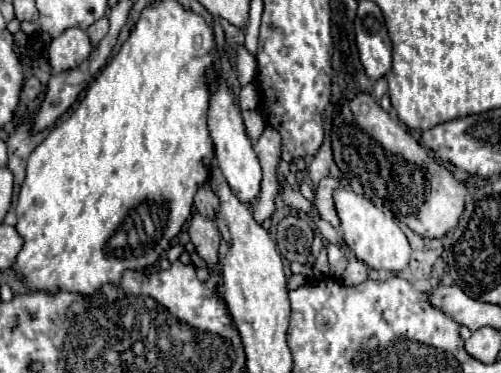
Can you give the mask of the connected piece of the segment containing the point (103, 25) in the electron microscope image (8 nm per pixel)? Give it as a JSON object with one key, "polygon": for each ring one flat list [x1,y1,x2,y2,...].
{"polygon":[[107,17,95,21,95,23,87,29,87,35,89,35,91,45,97,45,97,43,107,35,107,31,109,31,109,21,107,21]]}

